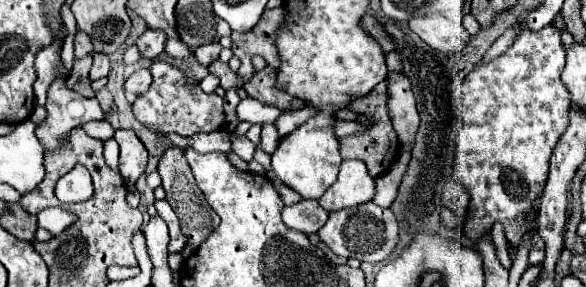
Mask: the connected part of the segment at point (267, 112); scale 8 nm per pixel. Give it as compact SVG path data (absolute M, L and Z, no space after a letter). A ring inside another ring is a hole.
M245 98L237 106L237 118L239 120L249 120L253 124L275 122L279 114L281 114L281 110L277 110L273 106L265 106L265 104L257 102L255 98Z

